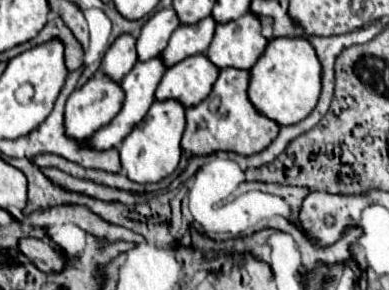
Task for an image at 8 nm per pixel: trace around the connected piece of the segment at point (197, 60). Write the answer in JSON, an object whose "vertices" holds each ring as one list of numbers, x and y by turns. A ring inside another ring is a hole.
{"vertices":[[192,55,190,59,178,63,178,67,170,67,164,73,156,89,156,99,172,97,182,101,184,107,198,105,210,95,218,73,218,67,214,67,206,55]]}

